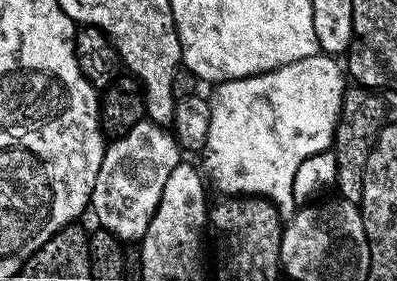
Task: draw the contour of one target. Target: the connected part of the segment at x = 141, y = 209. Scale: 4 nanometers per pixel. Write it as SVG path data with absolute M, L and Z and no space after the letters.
M138 119L135 127L131 127L131 131L110 140L103 155L103 163L99 167L99 175L95 175L95 187L91 191L91 199L89 200L91 213L97 216L96 224L100 228L114 233L123 243L140 242L159 207L159 199L163 195L167 175L171 175L171 171L175 171L175 167L182 159L182 150L172 132L148 119Z

